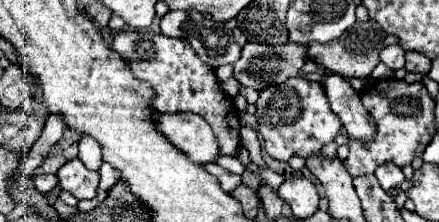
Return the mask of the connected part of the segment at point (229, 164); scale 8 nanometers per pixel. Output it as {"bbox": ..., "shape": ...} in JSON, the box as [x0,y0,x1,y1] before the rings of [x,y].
{"bbox":[215,155,245,175],"shape":[[[219,155],[215,163],[217,163],[217,165],[221,165],[223,169],[231,171],[231,173],[237,173],[237,175],[241,175],[241,173],[245,171],[245,165],[243,165],[243,163],[239,163],[235,157],[225,157],[225,155]]]}

